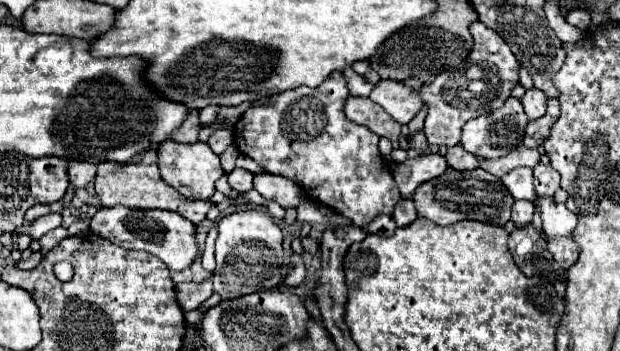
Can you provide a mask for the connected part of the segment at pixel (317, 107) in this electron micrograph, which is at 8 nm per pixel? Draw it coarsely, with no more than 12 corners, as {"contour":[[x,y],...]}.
{"contour":[[342,73],[234,125],[264,171],[364,227],[400,191]]}

